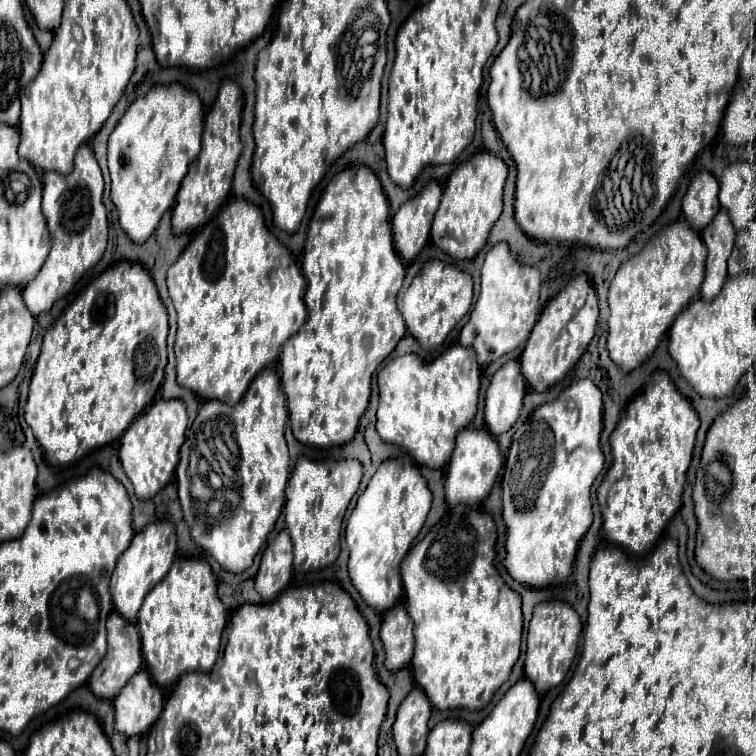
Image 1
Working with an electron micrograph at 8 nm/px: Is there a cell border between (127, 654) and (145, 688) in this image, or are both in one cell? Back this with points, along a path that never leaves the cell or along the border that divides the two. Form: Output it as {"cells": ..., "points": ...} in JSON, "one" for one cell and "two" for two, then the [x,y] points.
{"cells":"two","points":[[113,700],[124,688],[125,682],[128,682],[129,678],[132,678],[133,674],[137,673],[137,670],[144,667]]}

